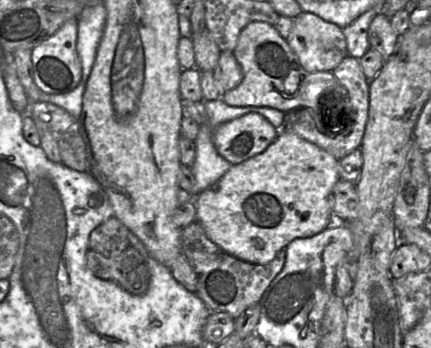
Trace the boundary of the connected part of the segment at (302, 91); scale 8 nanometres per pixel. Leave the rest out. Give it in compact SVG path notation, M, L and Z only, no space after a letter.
M252 21L248 23L240 32L233 54L238 61L243 78L241 83L226 91L221 95L222 100L231 106L266 106L276 108L283 112L293 109L306 107L312 111L313 117L319 124L327 124L327 129L333 129L331 132L337 132L336 126L332 121L336 114L333 115L333 106L340 105L341 100L345 100L346 89L338 82L332 71L308 72L300 64L298 58L289 47L275 27L264 21Z

